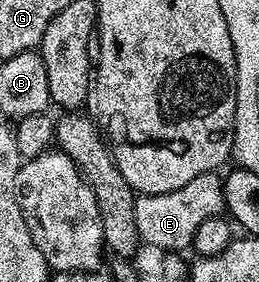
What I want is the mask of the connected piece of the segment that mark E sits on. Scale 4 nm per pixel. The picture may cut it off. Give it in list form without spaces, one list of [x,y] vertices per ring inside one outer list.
[[[218,172],[197,175],[197,179],[189,179],[189,183],[185,183],[185,187],[177,187],[177,191],[136,196],[133,207],[140,242],[162,251],[190,250],[197,227],[201,227],[205,219],[220,216],[224,209],[223,177]]]

